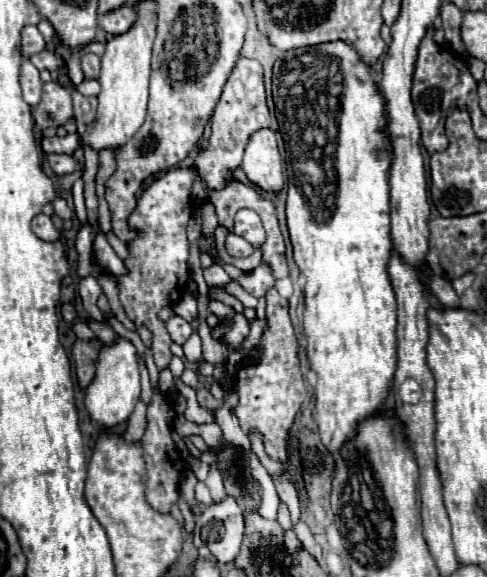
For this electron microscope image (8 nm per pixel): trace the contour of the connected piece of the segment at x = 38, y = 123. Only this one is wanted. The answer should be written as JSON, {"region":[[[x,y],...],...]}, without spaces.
{"region":[[[57,81],[43,83],[43,95],[39,105],[33,109],[35,129],[43,131],[47,127],[59,127],[73,115],[71,91],[61,87]]]}

